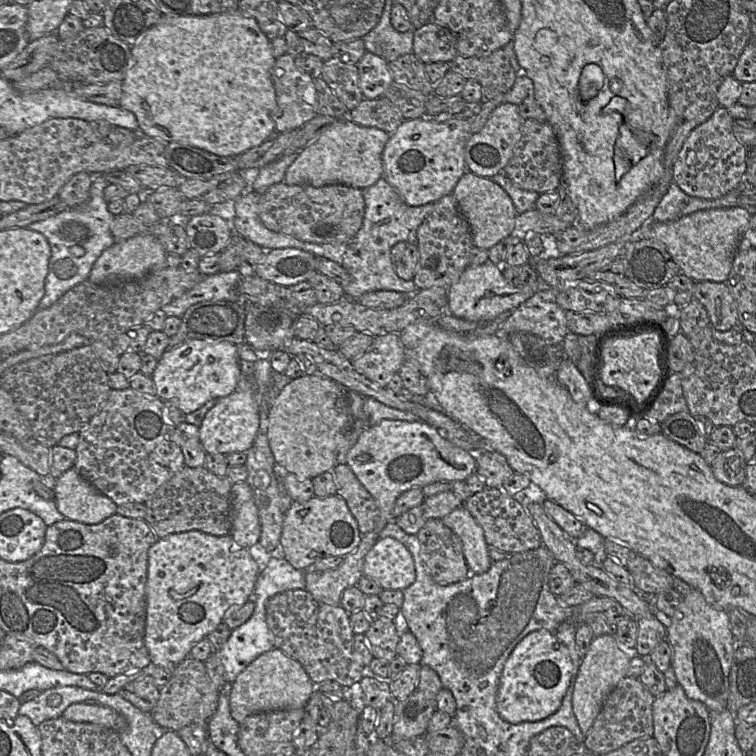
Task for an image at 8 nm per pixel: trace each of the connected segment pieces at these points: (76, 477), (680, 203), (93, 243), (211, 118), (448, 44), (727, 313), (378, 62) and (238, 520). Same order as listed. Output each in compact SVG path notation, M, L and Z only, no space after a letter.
M75 467L64 472L54 489L58 510L69 520L98 524L116 513L116 505L85 480Z
M744 173L740 184L735 189L717 199L702 199L687 195L673 181L656 207L652 220L658 222L675 221L699 210L741 207L741 193L746 188L755 188L746 179Z
M103 173L89 174L92 185L90 198L85 204L68 208L28 226L29 229L43 234L51 248L49 271L45 279L45 294L38 305L38 310L52 306L68 290L88 280L93 264L114 243L112 224L115 215L108 210L108 202L104 199L104 189L110 183L104 178Z
M239 11L204 16L162 15L159 21L131 46L128 69L122 81L120 107L129 110L136 116L140 129L148 137L191 145L218 156L237 156L260 146L275 133L275 121L272 119L272 113L277 107L276 91L272 81L272 69L275 62L271 42L261 31L257 21L242 15Z
M433 21L414 29L413 53L425 64L450 63L458 55L456 35Z
M697 282L693 299L705 307L712 328L727 331L739 324L737 303L724 282Z
M366 51L356 65L364 98L375 99L383 96L394 81L388 62L376 54Z
M246 481L232 484L231 506L230 535L240 546L250 548L260 539L261 525L253 491Z

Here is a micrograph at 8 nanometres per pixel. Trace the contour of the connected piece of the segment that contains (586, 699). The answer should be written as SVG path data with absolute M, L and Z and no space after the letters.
M601 635L593 638L588 651L582 658L572 694L573 713L585 735L595 721L609 693L626 676L629 662L628 650L620 647L615 635Z

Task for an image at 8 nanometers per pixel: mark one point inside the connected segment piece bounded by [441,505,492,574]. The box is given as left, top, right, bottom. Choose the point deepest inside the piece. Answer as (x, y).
(475, 548)

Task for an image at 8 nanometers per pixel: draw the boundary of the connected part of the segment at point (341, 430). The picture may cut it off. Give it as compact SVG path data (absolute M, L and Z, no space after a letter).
M304 375L289 382L279 393L270 408L267 438L275 461L298 479L313 479L326 471L345 463L349 449L348 431L352 415L348 406L347 391L341 384L324 375Z

